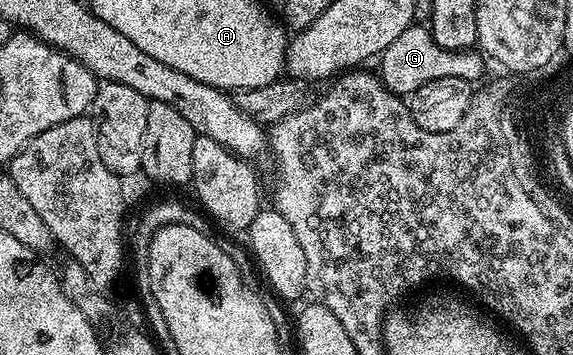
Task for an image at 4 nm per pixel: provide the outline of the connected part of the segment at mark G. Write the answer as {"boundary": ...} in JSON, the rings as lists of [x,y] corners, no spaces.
{"boundary":[[[412,25],[400,33],[378,56],[377,74],[383,80],[383,84],[390,91],[400,97],[410,97],[421,85],[429,81],[435,81],[441,77],[461,77],[468,81],[476,81],[483,75],[483,63],[485,59],[478,50],[450,51],[437,45],[437,41],[431,35],[430,30],[423,25]]]}

